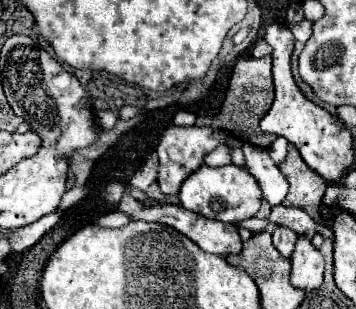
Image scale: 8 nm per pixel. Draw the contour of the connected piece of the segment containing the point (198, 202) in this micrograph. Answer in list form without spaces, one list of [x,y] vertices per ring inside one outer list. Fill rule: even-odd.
[[[202,164],[196,172],[192,172],[192,176],[188,176],[188,180],[184,180],[178,196],[180,196],[180,204],[186,210],[192,210],[206,218],[216,218],[220,222],[240,222],[252,218],[260,210],[260,202],[262,202],[262,190],[256,178],[246,168],[234,164],[220,168]]]

